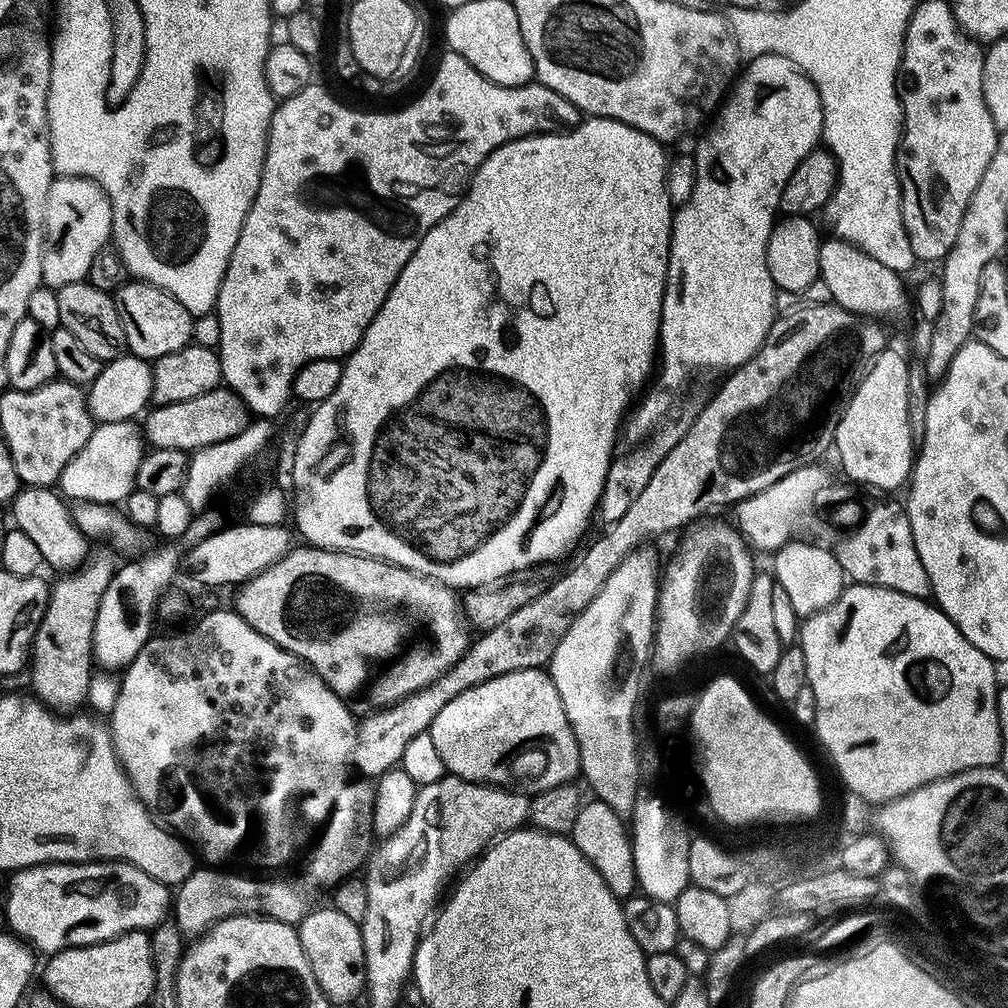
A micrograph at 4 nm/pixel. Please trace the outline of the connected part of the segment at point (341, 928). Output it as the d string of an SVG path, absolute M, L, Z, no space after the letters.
M331 906L313 907L298 925L302 950L312 967L314 978L333 1005L348 1004L366 988L364 939L360 926L338 914Z

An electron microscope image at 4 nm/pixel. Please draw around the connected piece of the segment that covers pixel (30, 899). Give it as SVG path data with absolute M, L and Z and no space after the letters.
M91 860L89 864L36 864L33 868L22 868L11 873L7 880L8 889L4 892L4 920L8 923L7 931L11 935L20 937L25 944L35 949L37 953L44 952L43 954L55 954L67 948L106 942L127 932L148 932L153 930L169 915L170 905L174 900L169 885L150 878L150 874L146 874L146 870L138 870L138 866L128 864L125 860Z

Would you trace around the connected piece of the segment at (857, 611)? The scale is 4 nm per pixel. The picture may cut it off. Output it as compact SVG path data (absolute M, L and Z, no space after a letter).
M852 584L845 587L839 599L830 607L807 617L798 633L798 644L806 658L807 685L812 688L816 702L812 729L815 730L821 744L830 752L846 784L845 787L874 806L883 806L936 779L952 776L968 768L979 767L984 761L987 765L995 765L1002 751L1000 720L997 717L997 692L1000 688L994 680L995 661L989 653L978 650L976 644L970 642L968 636L958 630L956 623L943 609L938 610L928 603L930 602L927 599L916 599L912 595L902 594L886 587Z

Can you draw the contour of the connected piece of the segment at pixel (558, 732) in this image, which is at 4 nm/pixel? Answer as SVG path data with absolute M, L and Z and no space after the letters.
M531 668L530 670L518 670L510 674L502 674L498 678L490 678L481 684L470 686L468 690L462 690L456 698L446 702L446 706L442 706L442 710L438 710L438 716L434 718L430 731L434 738L434 747L438 749L438 754L442 757L445 769L451 775L460 776L463 780L472 780L475 784L490 783L495 784L497 788L512 788L514 784L515 791L521 794L535 794L550 790L554 786L571 784L577 779L575 776L579 777L581 775L580 747L576 741L576 735L566 718L562 698L554 686L552 677L544 668Z

